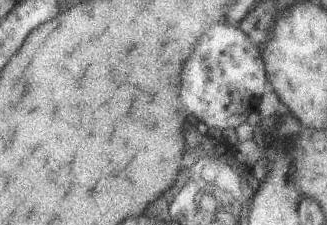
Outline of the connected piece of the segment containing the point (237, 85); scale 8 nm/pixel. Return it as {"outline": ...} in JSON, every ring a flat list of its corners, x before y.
{"outline":[[233,23,208,27,190,57,182,65,182,83,178,97,182,105,207,127,224,131,244,123,252,111,258,111,260,98,268,86,258,46]]}

